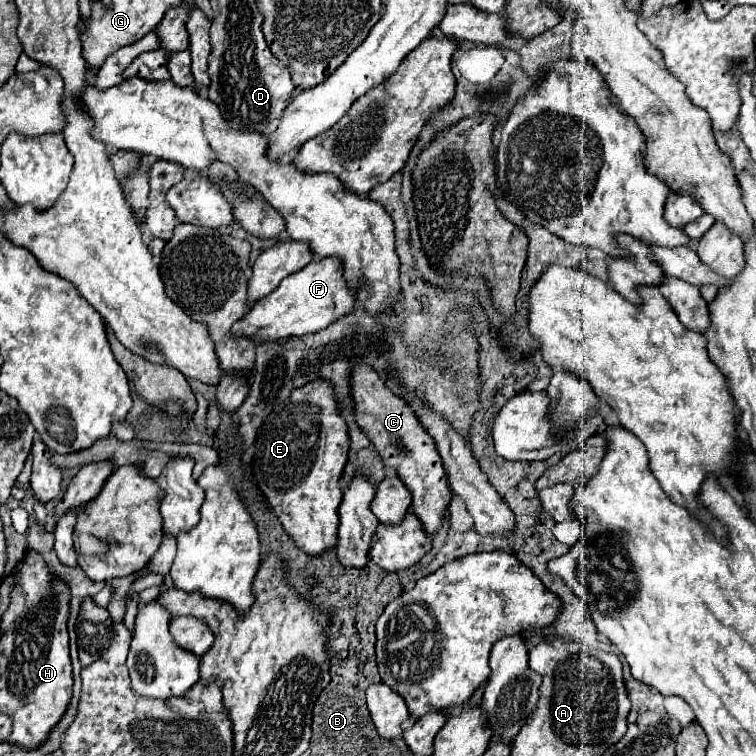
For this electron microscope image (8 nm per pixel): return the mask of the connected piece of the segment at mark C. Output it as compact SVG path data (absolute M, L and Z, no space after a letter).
M354 365L352 395L356 401L358 425L368 435L368 439L374 443L384 463L398 471L398 475L402 477L402 481L412 493L410 509L422 521L426 533L432 535L438 529L452 501L452 491L448 487L444 465L436 451L434 439L426 433L422 423L418 421L414 409L410 409L410 405L402 397L394 395L386 387L384 379L378 373L374 373L374 369L370 369L368 365Z

